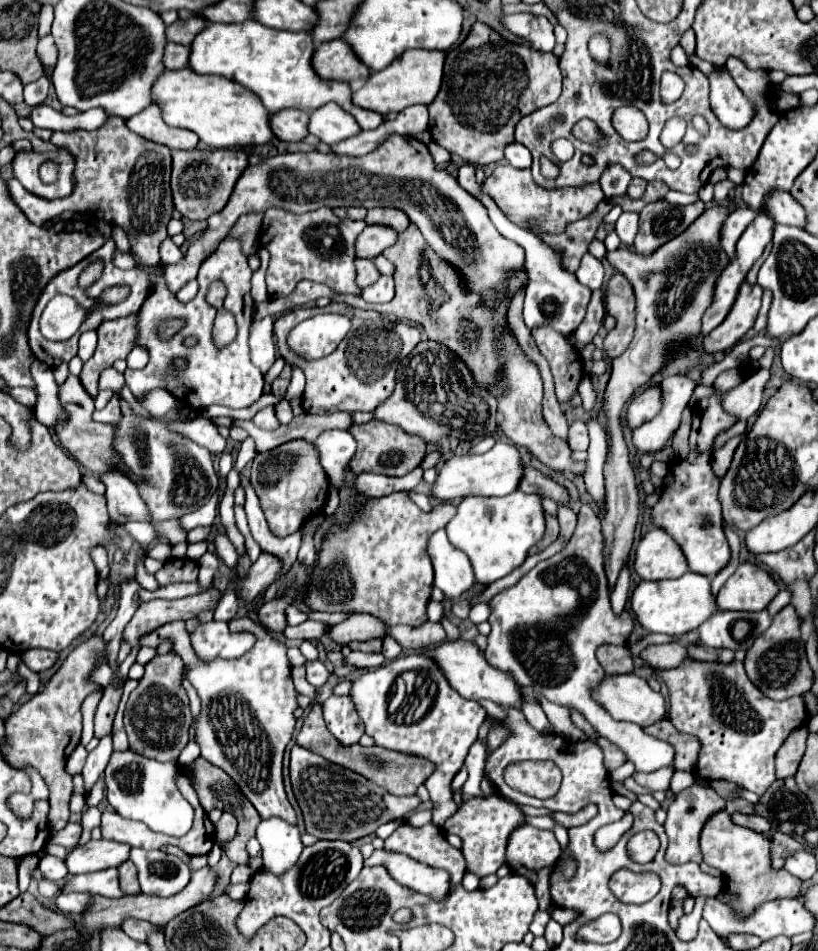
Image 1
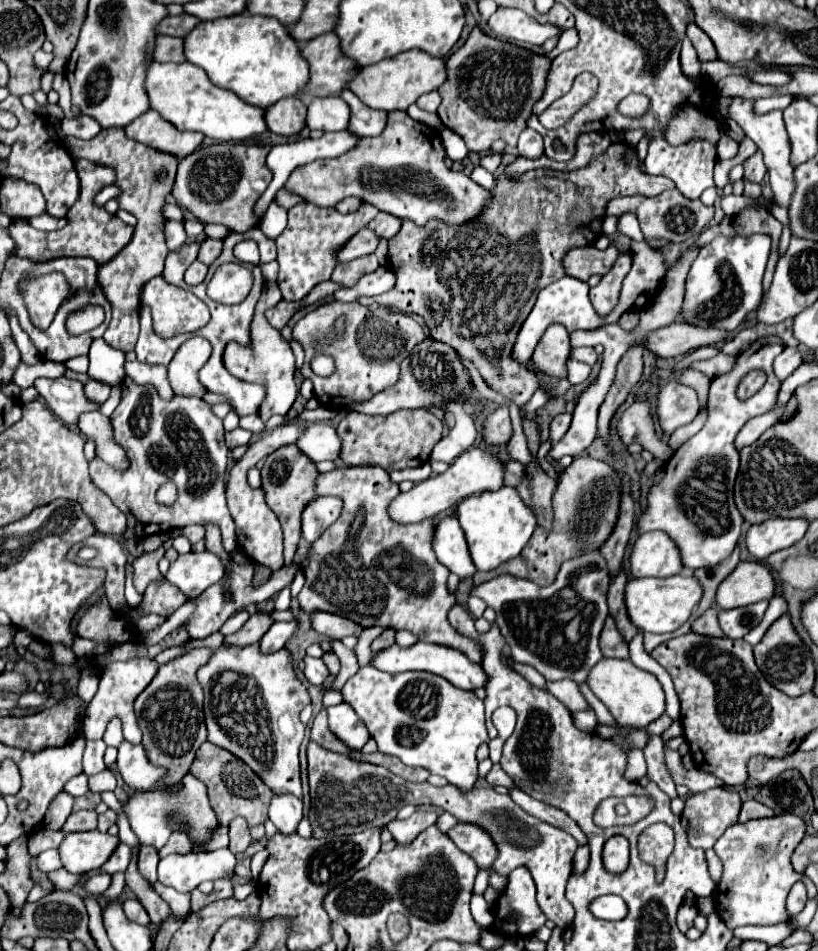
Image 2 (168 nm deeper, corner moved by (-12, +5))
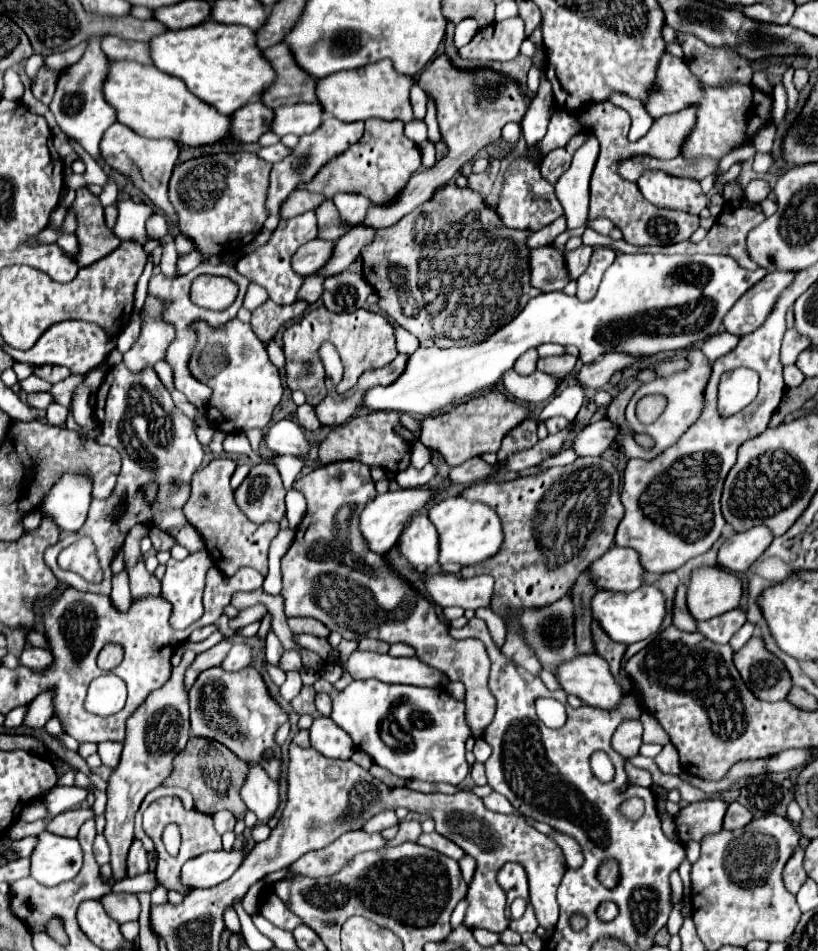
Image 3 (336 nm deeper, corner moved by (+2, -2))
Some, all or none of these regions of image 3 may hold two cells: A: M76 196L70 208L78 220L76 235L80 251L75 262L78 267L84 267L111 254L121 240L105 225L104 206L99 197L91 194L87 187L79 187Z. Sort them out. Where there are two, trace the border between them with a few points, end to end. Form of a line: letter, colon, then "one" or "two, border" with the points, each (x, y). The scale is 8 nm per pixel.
A: one

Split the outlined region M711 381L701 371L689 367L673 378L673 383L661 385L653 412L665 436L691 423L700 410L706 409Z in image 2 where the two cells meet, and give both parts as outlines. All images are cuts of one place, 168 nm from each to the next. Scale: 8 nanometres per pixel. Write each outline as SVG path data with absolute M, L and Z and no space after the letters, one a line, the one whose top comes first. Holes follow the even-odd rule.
M687 368L681 371L676 377L681 384L693 387L697 393L700 410L706 409L707 406L707 394L709 393L709 385L711 384L711 379L701 373L701 371L696 371L696 369Z
M673 378L673 383L661 385L658 393L654 412L655 421L661 431L666 435L674 433L684 425L695 420L700 412L700 405L697 393L691 386L681 384L677 378Z

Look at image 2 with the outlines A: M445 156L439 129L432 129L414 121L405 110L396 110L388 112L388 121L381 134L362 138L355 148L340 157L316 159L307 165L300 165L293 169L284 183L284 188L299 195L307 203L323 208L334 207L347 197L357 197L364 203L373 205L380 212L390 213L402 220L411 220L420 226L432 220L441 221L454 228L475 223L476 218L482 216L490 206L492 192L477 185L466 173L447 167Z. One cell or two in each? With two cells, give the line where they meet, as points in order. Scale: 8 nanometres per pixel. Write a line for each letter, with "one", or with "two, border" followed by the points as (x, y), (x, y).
A: one

